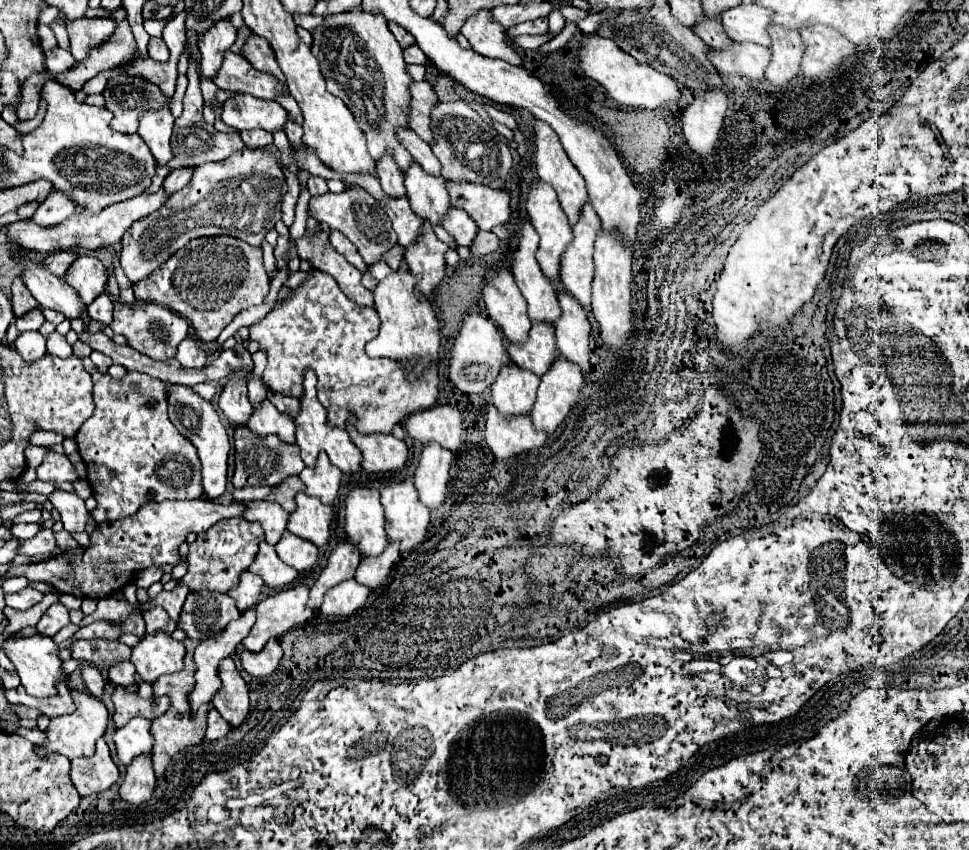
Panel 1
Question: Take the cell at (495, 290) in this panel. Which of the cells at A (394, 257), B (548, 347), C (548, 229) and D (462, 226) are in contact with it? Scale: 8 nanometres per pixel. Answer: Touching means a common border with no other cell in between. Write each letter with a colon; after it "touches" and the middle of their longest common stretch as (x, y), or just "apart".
A: apart
B: touches (523, 342)
C: apart
D: apart

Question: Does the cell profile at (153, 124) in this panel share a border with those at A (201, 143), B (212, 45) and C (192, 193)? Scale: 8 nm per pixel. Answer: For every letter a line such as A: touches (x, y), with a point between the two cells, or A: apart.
A: touches (170, 146)
B: apart
C: apart

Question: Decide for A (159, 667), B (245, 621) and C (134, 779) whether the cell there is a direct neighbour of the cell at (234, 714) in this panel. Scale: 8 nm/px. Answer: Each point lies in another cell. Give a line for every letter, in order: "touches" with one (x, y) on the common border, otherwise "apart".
A: apart
B: touches (219, 679)
C: apart

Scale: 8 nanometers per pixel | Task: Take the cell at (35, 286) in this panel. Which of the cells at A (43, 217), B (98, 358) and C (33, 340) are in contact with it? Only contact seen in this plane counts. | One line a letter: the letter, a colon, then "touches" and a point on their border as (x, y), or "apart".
A: apart
B: apart
C: apart

